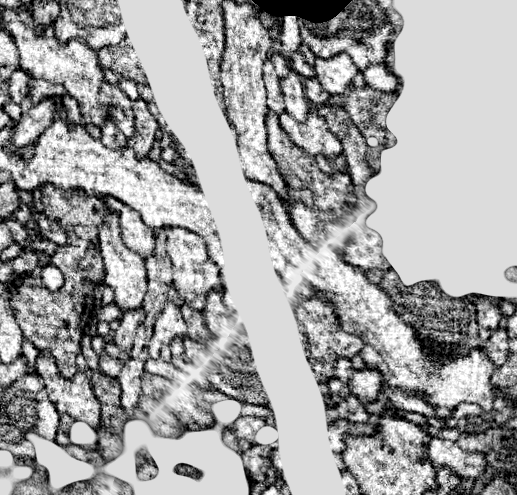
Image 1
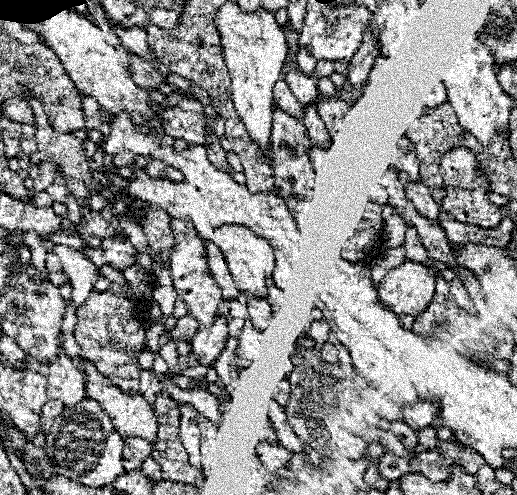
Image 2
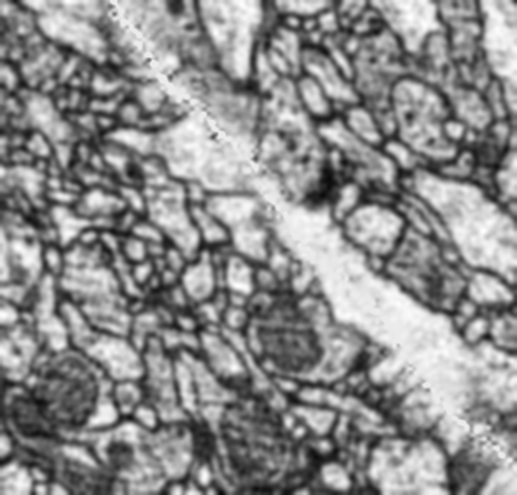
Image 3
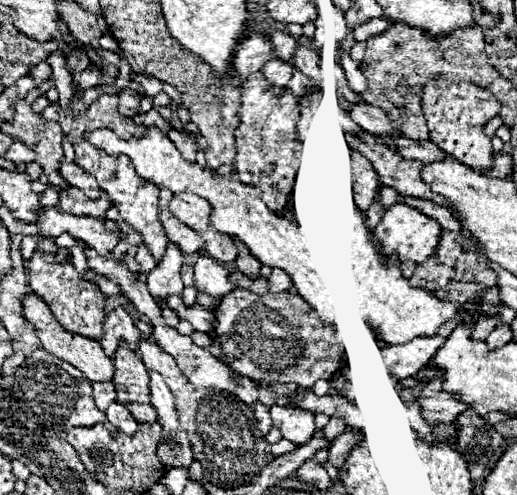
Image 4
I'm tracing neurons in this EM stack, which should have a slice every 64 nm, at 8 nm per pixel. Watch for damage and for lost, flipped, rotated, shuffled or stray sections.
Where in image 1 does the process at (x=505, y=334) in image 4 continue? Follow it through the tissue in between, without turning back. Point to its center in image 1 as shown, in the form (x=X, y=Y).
(x=496, y=348)

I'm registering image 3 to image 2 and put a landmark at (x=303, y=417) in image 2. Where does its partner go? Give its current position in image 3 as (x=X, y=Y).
(x=263, y=340)

